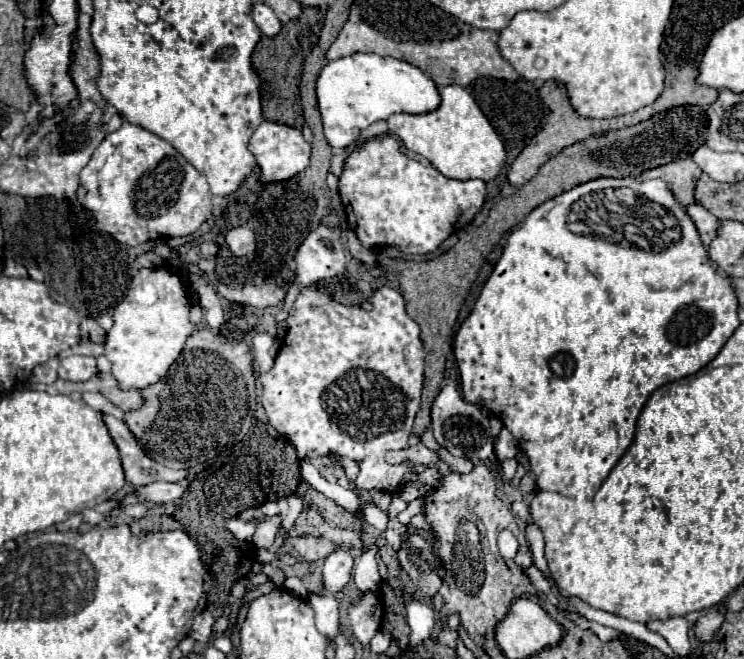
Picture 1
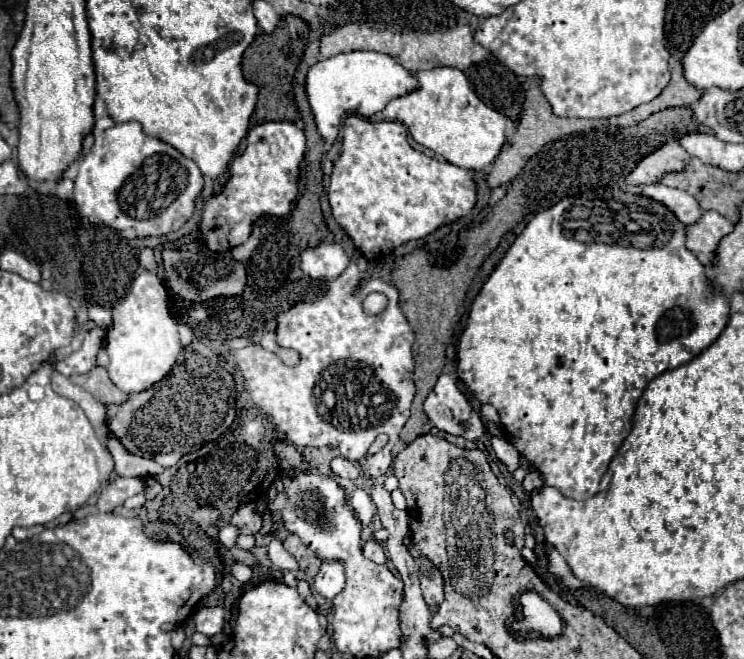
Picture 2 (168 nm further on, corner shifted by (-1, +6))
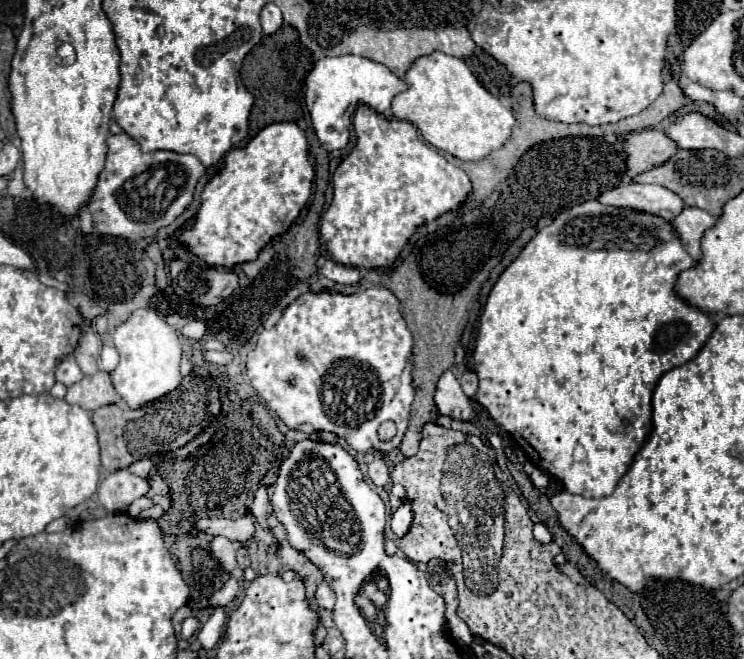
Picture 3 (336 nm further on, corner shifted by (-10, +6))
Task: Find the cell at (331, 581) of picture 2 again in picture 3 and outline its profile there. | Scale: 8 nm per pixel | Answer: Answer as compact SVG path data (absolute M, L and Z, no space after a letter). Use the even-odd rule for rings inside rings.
M322 582L322 584L318 586L318 590L316 590L316 604L318 604L320 608L332 610L332 608L334 608L334 602L336 602L336 594L334 594L334 590L330 588L330 584Z

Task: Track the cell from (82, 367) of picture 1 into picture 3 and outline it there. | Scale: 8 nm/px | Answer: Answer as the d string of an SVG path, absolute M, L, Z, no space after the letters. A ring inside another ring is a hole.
M68 354L66 358L62 358L62 362L56 368L56 382L62 382L64 386L72 386L82 378L82 370L78 368L76 360L72 354Z

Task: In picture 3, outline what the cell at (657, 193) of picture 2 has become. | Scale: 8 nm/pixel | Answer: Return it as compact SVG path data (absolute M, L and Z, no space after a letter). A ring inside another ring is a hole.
M654 184L618 186L614 190L600 194L598 200L604 202L606 206L630 208L636 212L660 216L664 220L672 220L684 208L684 202L680 200L680 196L676 196L672 190L664 186L654 186Z

